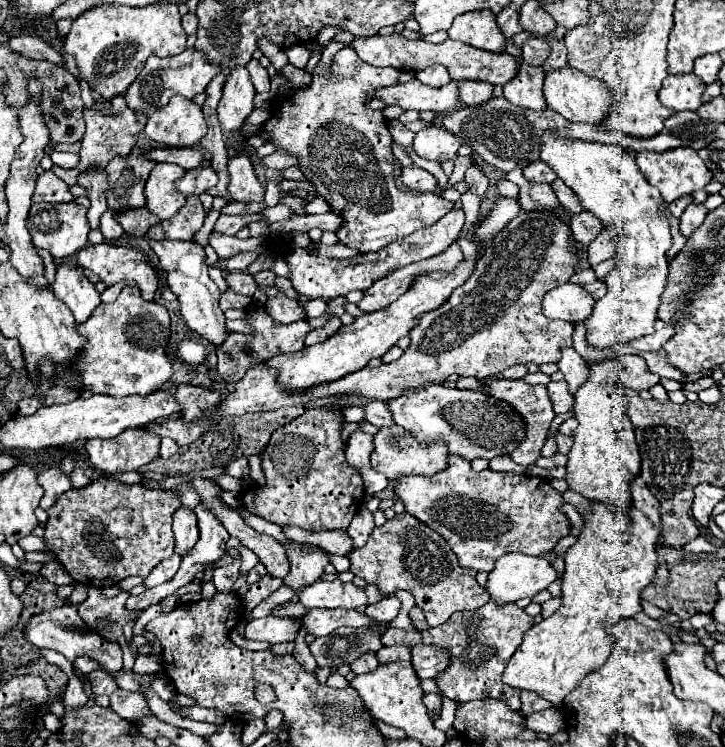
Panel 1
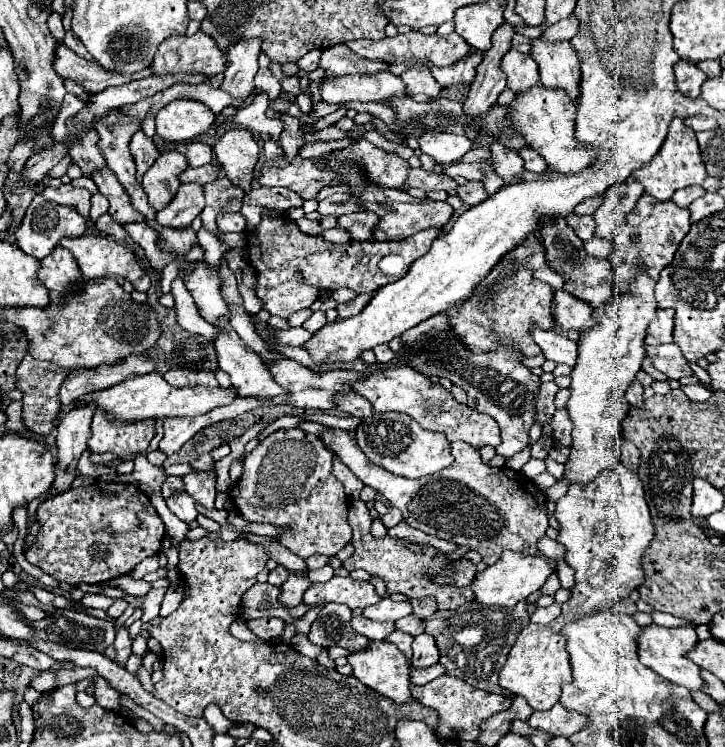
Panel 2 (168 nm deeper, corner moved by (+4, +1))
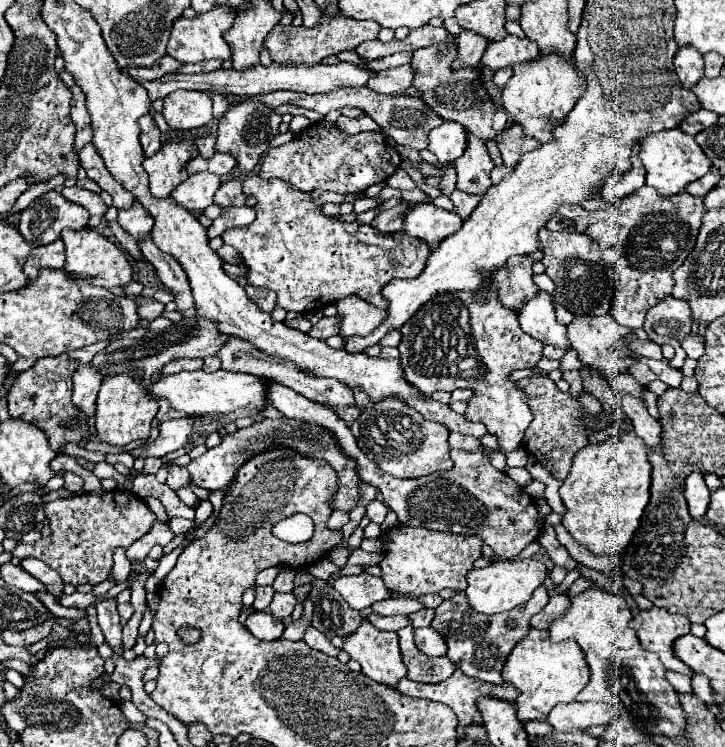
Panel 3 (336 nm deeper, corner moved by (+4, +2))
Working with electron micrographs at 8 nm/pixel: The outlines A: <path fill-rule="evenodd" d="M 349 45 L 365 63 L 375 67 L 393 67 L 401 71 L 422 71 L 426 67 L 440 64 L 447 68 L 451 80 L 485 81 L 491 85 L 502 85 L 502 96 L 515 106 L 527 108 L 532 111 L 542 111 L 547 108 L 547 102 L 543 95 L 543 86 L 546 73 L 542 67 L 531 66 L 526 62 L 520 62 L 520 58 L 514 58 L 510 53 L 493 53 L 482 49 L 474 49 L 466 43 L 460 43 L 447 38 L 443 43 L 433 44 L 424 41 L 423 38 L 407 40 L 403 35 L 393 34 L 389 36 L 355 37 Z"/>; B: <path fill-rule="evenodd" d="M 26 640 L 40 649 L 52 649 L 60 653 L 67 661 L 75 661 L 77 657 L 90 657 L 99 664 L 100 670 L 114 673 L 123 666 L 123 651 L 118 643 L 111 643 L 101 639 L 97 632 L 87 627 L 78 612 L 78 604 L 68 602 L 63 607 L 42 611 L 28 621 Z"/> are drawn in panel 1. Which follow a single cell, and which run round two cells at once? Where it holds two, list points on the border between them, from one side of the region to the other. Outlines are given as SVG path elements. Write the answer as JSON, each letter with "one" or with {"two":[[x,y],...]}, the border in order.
{"A":{"two":[[520,62],[516,74],[503,86]]},"B":"one"}

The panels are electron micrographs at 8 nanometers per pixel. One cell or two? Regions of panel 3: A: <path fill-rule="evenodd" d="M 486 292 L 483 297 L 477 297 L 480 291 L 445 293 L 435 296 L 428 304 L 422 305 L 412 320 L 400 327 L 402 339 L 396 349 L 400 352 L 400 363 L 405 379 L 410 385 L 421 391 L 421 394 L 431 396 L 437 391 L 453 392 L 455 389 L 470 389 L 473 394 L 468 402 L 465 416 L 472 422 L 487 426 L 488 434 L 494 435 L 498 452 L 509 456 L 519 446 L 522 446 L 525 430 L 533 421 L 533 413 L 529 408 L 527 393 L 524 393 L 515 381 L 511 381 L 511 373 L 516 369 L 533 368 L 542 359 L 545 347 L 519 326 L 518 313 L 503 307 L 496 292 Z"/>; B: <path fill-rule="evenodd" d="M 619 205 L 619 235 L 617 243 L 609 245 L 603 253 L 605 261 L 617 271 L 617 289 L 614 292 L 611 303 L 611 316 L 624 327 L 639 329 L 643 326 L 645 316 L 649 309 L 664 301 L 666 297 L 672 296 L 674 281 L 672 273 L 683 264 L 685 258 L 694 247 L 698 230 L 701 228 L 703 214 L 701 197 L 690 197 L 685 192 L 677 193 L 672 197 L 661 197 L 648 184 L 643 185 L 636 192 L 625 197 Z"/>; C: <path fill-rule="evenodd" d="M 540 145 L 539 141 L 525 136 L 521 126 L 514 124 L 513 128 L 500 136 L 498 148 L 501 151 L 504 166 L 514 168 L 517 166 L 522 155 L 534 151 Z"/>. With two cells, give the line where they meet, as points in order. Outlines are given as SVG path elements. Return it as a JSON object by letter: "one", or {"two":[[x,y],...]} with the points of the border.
{"A":"one","B":"one","C":"one"}

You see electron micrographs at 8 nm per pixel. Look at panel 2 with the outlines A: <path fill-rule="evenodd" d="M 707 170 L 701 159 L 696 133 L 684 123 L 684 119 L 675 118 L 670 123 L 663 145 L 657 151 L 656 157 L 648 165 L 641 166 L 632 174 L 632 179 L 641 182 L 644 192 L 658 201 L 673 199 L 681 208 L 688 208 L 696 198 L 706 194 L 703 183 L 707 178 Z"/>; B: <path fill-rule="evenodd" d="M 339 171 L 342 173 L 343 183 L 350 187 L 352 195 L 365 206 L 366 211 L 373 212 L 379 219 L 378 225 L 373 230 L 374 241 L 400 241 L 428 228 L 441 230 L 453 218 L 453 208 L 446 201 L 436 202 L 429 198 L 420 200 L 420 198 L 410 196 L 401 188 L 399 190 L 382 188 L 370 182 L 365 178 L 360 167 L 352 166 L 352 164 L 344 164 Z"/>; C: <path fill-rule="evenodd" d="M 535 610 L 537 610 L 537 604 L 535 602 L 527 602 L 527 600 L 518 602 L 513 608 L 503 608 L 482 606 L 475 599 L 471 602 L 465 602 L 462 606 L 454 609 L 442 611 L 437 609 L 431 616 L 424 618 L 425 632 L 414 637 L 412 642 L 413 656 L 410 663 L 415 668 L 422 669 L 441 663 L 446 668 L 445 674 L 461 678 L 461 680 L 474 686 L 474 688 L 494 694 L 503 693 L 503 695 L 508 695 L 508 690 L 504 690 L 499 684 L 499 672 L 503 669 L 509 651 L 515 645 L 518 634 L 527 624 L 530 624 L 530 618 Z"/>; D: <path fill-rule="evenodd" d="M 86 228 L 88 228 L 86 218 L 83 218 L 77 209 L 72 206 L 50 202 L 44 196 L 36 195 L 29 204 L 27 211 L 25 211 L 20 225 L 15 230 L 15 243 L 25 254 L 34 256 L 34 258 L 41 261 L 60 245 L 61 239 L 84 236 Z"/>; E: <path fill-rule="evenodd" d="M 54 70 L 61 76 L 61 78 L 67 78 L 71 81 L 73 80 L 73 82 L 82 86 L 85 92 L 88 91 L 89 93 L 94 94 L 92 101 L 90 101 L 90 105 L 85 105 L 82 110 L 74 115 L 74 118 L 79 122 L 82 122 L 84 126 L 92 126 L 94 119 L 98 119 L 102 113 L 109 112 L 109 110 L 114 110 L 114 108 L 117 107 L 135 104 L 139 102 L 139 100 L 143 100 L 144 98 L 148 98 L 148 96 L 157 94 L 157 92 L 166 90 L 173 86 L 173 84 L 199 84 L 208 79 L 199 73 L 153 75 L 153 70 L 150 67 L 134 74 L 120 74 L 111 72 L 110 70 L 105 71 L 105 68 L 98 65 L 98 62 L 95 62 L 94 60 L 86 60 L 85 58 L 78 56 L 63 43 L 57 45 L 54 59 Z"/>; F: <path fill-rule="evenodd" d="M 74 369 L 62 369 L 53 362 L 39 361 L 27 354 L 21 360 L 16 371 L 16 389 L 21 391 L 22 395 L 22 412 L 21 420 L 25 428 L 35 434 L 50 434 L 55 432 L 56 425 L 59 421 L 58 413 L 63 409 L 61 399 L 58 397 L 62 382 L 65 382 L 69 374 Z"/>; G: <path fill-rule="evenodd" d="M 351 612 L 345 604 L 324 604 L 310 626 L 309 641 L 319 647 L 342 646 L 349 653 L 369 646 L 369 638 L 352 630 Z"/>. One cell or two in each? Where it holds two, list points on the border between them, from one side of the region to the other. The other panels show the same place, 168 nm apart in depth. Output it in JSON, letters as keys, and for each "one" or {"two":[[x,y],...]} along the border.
{"A":{"two":[[701,185],[692,184],[682,187],[671,196],[672,198]]},"B":"one","C":{"two":[[425,633],[428,633],[434,639],[439,652],[439,662]]},"D":"one","E":{"two":[[152,75],[107,87],[94,95]]},"F":"one","G":"one"}

